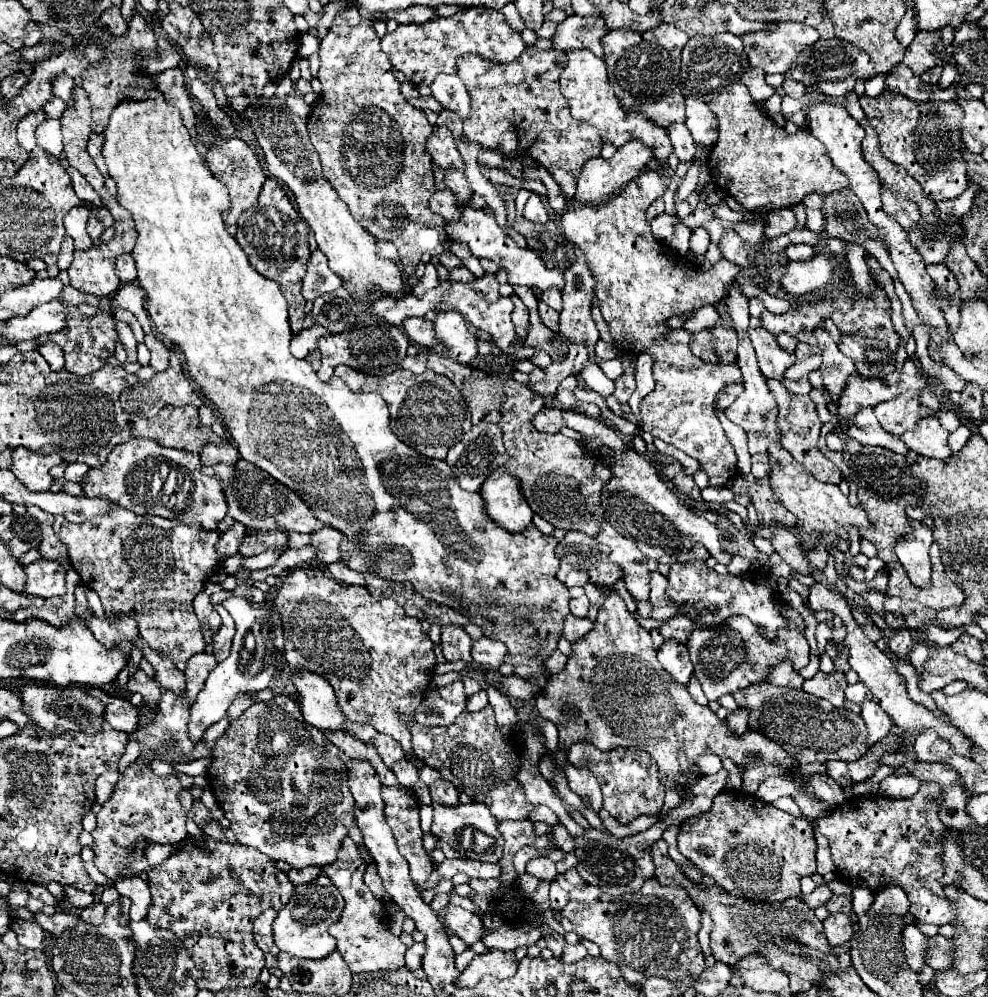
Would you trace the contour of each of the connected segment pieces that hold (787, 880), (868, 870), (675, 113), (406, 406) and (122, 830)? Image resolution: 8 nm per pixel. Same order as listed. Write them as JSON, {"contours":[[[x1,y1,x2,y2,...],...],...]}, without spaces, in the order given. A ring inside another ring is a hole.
{"contours":[[[726,789,718,793,714,807,680,825,678,849,700,871,714,877,714,881,736,897,760,903,774,903,801,895,800,879,816,873,816,839,812,823,806,817,792,817,756,797,746,797,740,789],[770,829,782,829,770,839]],[[922,783,918,793,914,793,908,799,890,799,882,795,850,797,842,805,832,809,826,817,818,819,818,831,830,841,834,865,838,867,838,875,844,881,852,881,852,885,870,889,872,893,878,893,882,887,896,883,908,895,908,911,914,915,914,919,934,925,952,923,956,919,956,911,944,895,944,885,938,881,944,875,942,841,948,837,948,827,938,819,938,809,942,805,940,793,942,789,938,783]],[[662,23,656,29,650,29,646,33,634,33,634,31,610,31,602,45,606,53,606,65,608,65,608,77,610,85,616,91,616,97,626,105,626,109,638,111,642,115,648,115,656,125,668,127,670,123,684,123,684,95,678,89,680,83,680,51,688,43,688,35,680,31,676,25]],[[346,365,336,367,336,375,342,377,350,389,362,389,362,391,376,391,384,397,388,403,390,415,392,415,392,431,396,437,414,449,418,453,432,457,432,459,444,459,448,449,456,445,462,435,472,427,470,423,470,409,458,389,452,385,450,379,436,375,434,371,426,371,422,375,414,375,412,371,398,369,384,377,370,377,362,375]],[[140,757,134,761,122,775,110,797,110,801,96,813,98,825,92,831,94,843,94,865,112,881,134,859,134,845,138,837,146,837,150,843,176,845,188,835,186,830,187,816,180,803,182,786,176,777,158,777,150,769,150,761]]]}

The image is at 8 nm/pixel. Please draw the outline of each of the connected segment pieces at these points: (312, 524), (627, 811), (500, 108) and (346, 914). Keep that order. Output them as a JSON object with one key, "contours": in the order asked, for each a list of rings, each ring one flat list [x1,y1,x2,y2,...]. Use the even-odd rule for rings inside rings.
{"contours":[[[238,459,236,465,204,467,202,473,214,475,222,481,224,497,226,497,226,503,228,503,228,515,232,519,236,519,238,523,246,525,248,531,280,529,280,531,312,533,316,529,322,529,322,521,318,521,312,515,312,511,304,505,304,501,294,491,290,491,282,483,274,481,274,477,270,477,266,471,258,469,256,465,252,465,244,459]],[[588,741,574,743,568,751,568,759,574,767,584,767,598,777,604,791,604,809,620,823,630,823,640,815,658,815,664,805,664,785,658,777,654,759,642,749,612,749,600,751]],[[526,47,510,65,492,63,468,53,458,59,456,73,472,99,470,119,464,121,466,137,512,159,534,157,536,163,550,171,554,181,560,185,564,199,570,203,578,171,588,159,600,157,602,139,592,125,572,119,558,85,558,77,564,67,566,53,558,49,542,51,538,47]],[[346,837,342,841,342,849,338,851,338,859,334,863,322,867,322,873,326,877,330,877,330,881,338,887,340,895,346,901,342,917,336,925,330,927,330,933,336,937,338,951,342,953,346,965,352,973,386,971,386,969,404,967,406,945,398,937,394,937,390,931,384,931,384,921,388,921,386,907,366,887,366,883,362,879,364,871,366,871,366,863,362,861,362,857,358,853,358,845,350,837]]]}

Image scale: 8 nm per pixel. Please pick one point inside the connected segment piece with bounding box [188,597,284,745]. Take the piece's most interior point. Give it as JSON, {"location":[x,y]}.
{"location":[258,646]}

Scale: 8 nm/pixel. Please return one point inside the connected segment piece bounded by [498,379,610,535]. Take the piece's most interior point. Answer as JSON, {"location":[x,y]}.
{"location":[562,482]}

